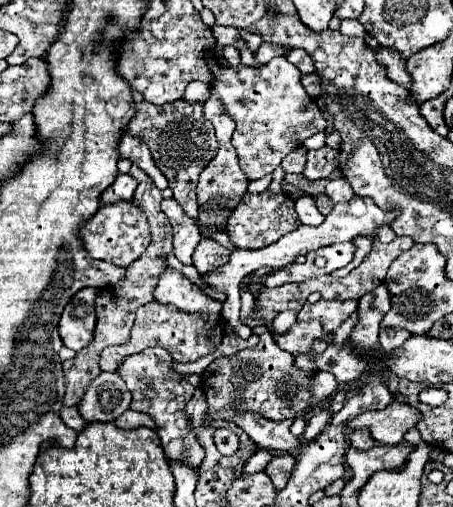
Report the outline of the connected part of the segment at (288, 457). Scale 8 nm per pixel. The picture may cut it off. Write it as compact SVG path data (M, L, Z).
M280 454L280 456L274 456L270 460L270 464L266 466L266 474L270 476L274 488L282 490L294 470L294 464L296 464L296 458L292 454Z

